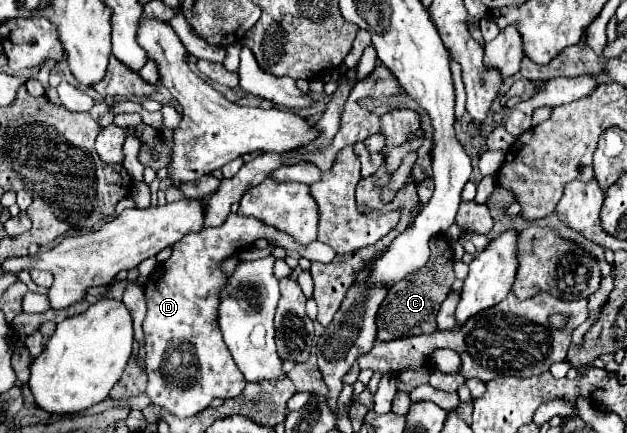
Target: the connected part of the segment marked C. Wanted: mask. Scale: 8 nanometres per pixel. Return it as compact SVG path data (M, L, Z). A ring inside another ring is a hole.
M436 235L430 241L432 257L428 261L428 267L422 269L422 273L412 273L408 281L400 281L400 285L392 285L388 291L386 299L382 301L378 315L376 315L376 325L378 325L378 341L394 341L398 337L412 337L412 335L422 335L422 333L432 333L438 329L436 325L436 315L442 305L442 301L448 297L452 283L456 278L465 280L469 266L463 261L452 261L452 251L450 243L442 239L444 235ZM454 263L454 271L452 271ZM454 273L455 276L454 277Z

